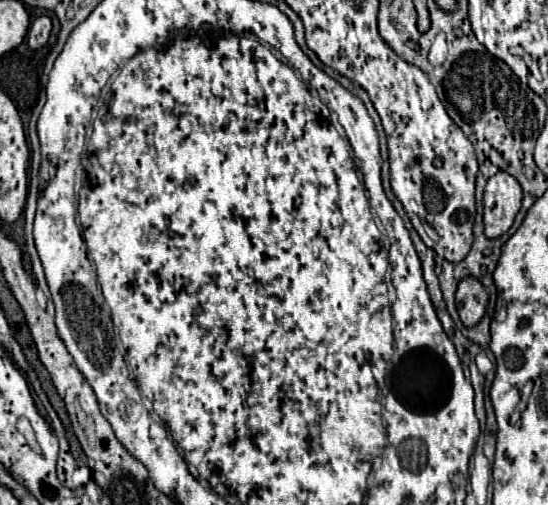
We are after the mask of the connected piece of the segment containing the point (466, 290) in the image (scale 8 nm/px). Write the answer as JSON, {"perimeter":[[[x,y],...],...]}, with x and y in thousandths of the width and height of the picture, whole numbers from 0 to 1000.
{"perimeter":[[[847,550],[832,574],[832,610],[843,642],[850,650],[869,646],[880,634],[887,606],[891,606],[891,582],[883,566],[865,550]]]}

